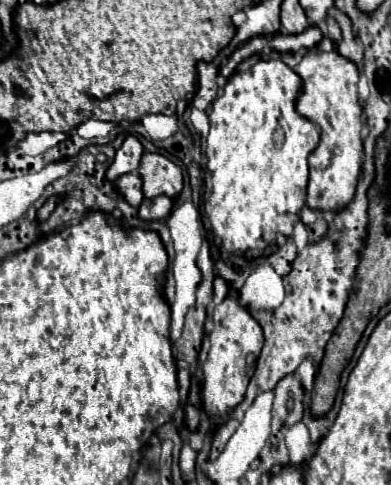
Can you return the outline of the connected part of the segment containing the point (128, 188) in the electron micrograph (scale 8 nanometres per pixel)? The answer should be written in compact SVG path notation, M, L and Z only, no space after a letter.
M131 172L131 174L125 174L121 176L117 182L115 182L117 190L125 196L125 200L131 204L131 206L139 206L143 202L143 180L139 174Z

